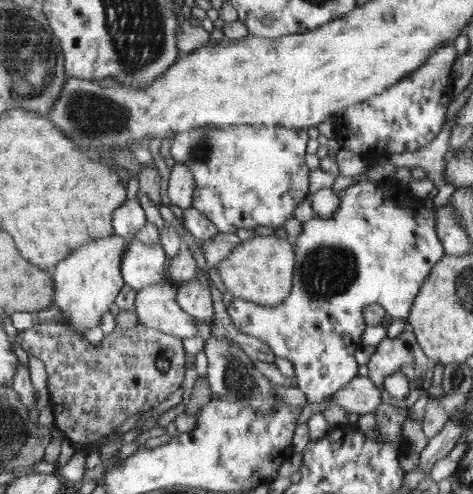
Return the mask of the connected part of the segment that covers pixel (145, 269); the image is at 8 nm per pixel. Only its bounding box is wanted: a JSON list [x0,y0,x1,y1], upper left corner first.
[124,239,168,291]

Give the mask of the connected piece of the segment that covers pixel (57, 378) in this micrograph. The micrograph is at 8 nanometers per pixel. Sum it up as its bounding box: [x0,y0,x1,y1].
[17,322,187,450]

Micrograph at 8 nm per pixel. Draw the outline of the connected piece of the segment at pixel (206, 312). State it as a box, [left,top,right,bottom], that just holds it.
[178,278,216,322]

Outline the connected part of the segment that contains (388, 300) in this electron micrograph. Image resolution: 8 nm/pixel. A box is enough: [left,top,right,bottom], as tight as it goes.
[228,181,446,402]

